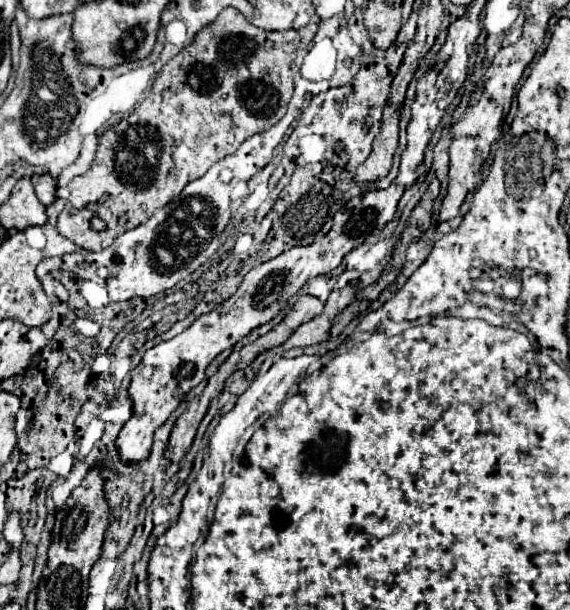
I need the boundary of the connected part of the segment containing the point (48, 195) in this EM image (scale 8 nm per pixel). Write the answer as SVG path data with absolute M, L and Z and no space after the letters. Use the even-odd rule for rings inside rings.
M35 175L33 185L35 185L35 193L43 205L51 205L55 201L57 185L51 175Z

